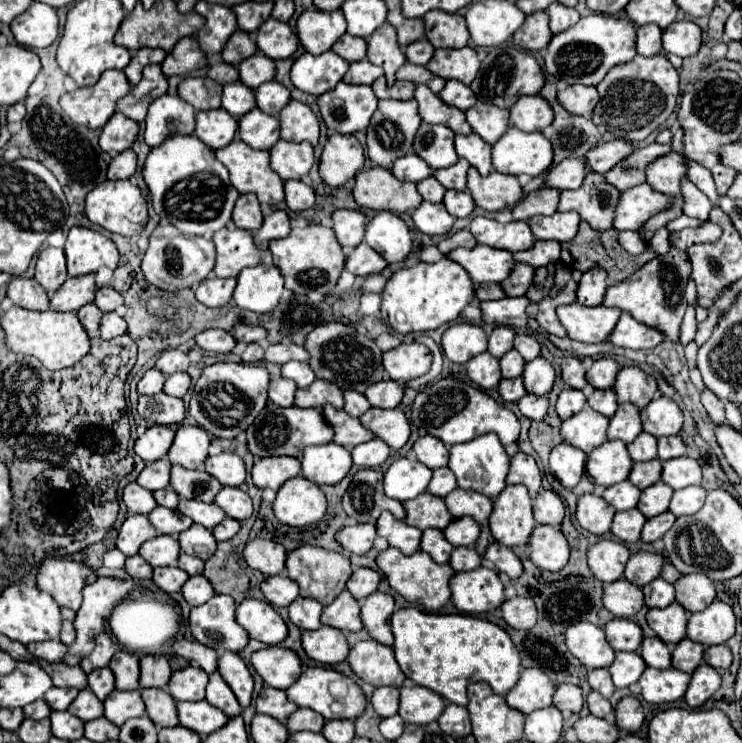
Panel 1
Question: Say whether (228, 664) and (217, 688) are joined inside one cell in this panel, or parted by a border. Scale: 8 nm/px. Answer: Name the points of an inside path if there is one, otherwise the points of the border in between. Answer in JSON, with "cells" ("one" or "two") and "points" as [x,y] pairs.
{"cells":"two","points":[[217,671],[224,679],[224,682],[228,683],[229,689],[232,690],[243,709]]}

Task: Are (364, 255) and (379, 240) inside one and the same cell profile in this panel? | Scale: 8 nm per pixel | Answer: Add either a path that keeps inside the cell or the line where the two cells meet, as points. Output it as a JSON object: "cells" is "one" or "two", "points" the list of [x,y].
{"cells":"two","points":[[363,241],[370,248],[376,250],[389,265]]}

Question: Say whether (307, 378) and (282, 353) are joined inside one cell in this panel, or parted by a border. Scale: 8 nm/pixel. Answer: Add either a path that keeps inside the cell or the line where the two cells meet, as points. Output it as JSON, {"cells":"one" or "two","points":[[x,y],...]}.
{"cells":"two","points":[[282,366],[291,361],[308,361]]}

